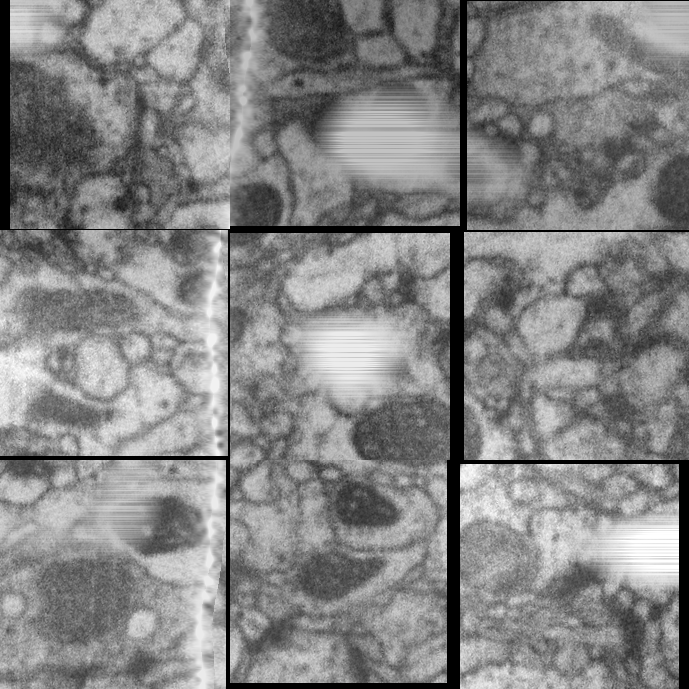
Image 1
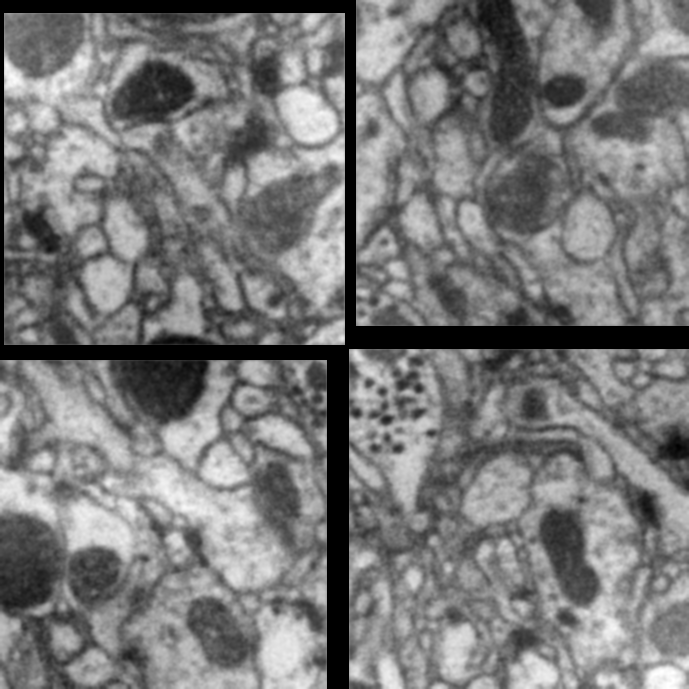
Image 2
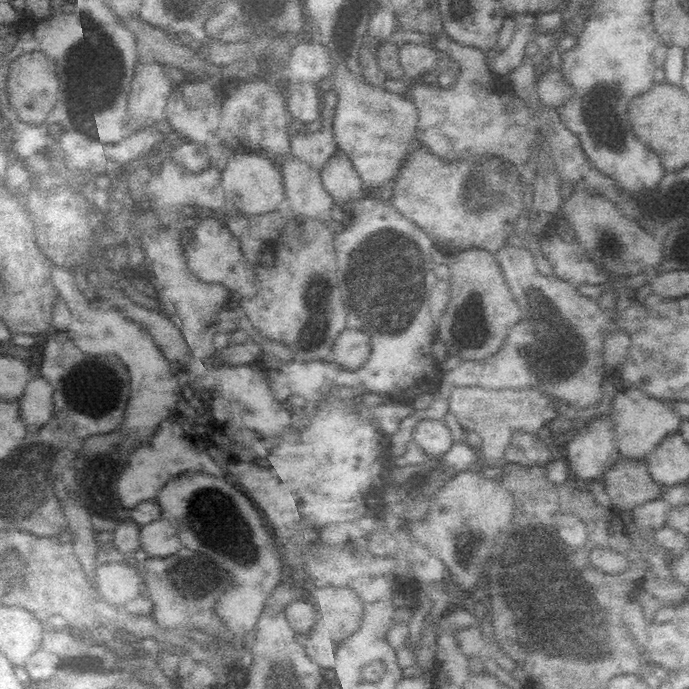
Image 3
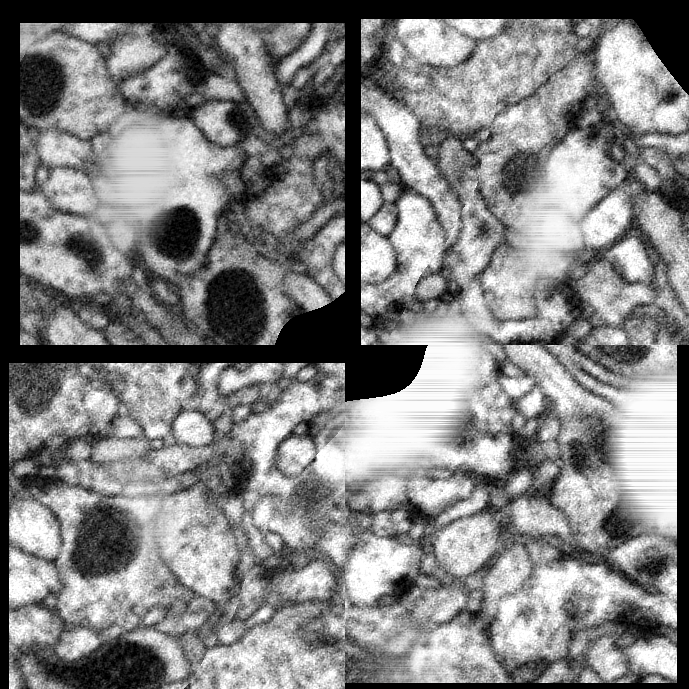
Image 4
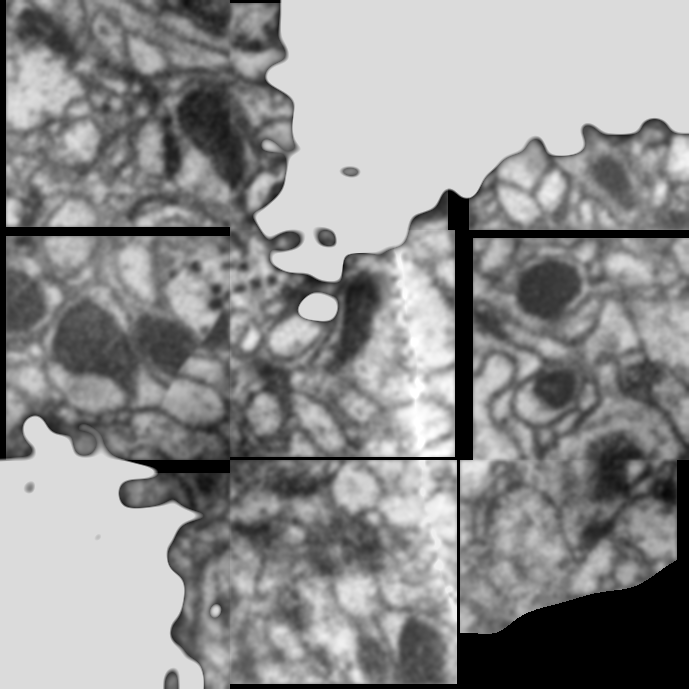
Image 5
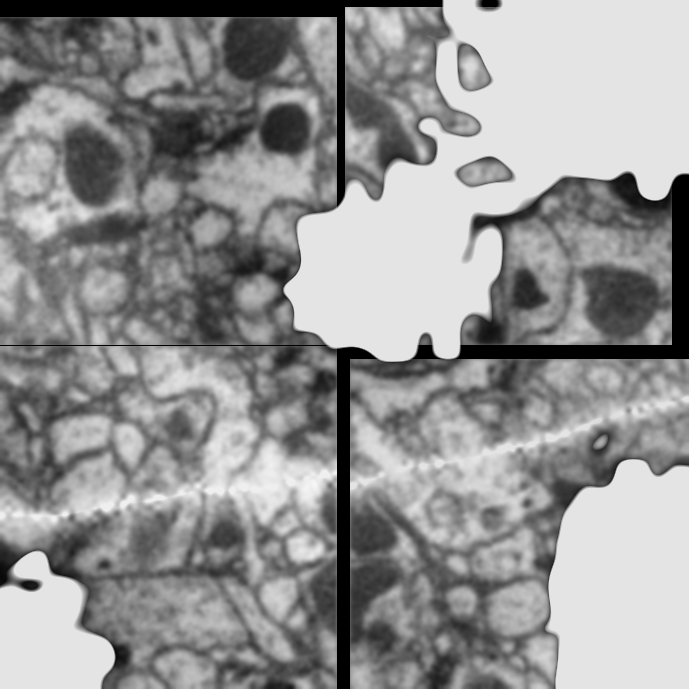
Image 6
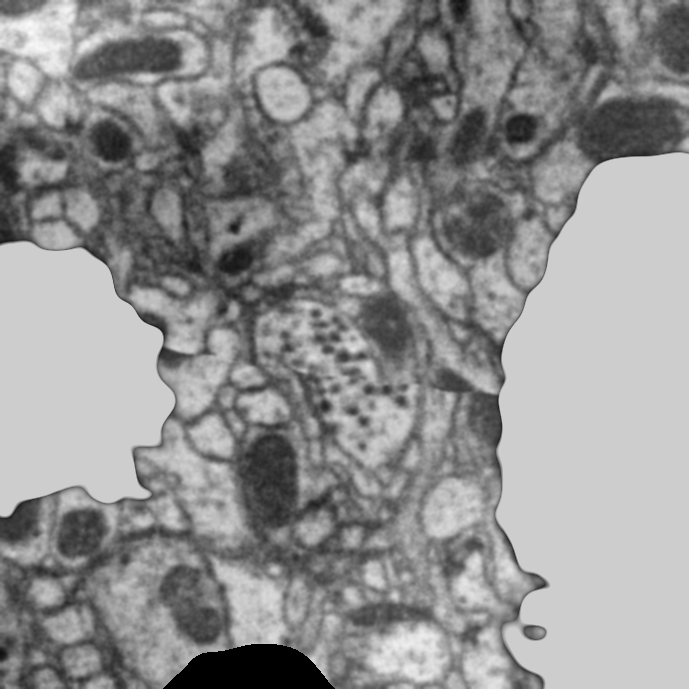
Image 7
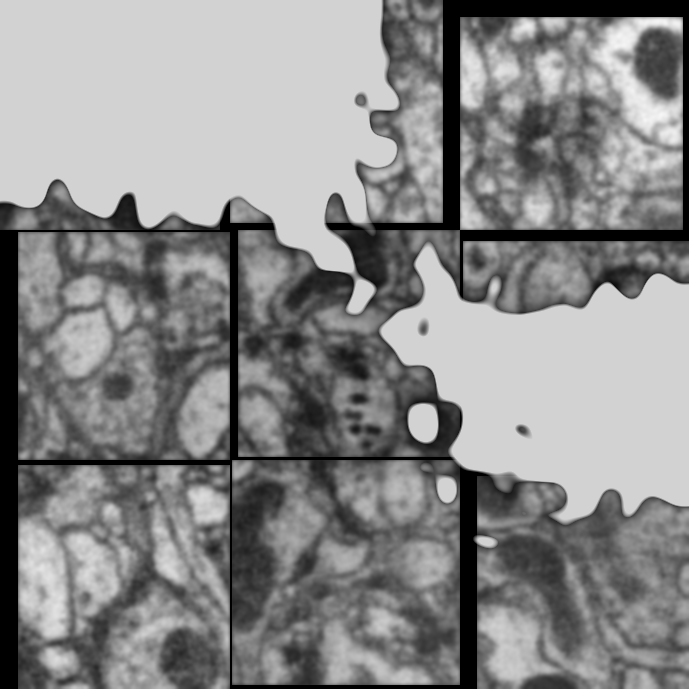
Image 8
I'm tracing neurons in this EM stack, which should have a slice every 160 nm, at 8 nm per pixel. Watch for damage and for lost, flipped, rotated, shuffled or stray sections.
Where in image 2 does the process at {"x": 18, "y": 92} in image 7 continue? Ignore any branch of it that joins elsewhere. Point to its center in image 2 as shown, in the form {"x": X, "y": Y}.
{"x": 40, "y": 117}

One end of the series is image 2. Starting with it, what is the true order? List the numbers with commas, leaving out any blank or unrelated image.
2, 7, 5, 8, 4, 6, 3, 1

